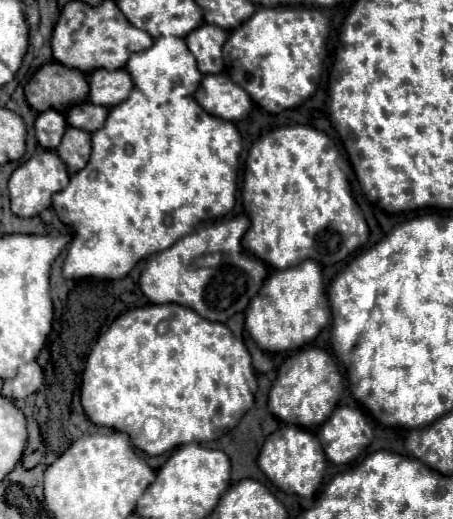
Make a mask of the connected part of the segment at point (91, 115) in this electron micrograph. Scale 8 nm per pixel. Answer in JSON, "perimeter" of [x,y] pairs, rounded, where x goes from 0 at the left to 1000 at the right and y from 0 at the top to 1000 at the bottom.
{"perimeter":[[[177,197],[146,220],[146,231],[163,247],[212,254],[221,243],[230,243],[234,224],[238,224],[234,204],[203,204],[203,197]]]}

